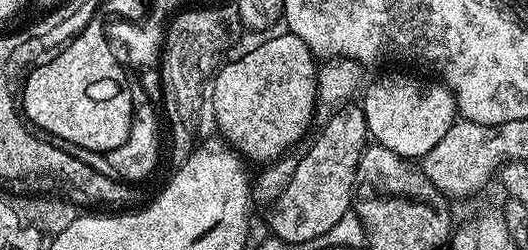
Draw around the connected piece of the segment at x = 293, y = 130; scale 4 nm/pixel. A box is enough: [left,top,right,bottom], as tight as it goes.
[209,32,317,163]

